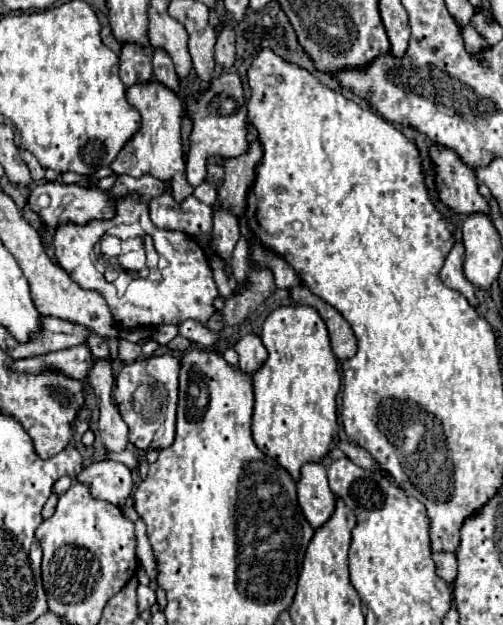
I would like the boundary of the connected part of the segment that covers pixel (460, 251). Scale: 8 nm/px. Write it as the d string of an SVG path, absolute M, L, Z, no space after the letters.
M456 243L456 245L452 247L452 251L448 253L444 267L440 269L440 279L444 281L446 287L450 287L450 289L458 291L460 295L464 295L472 307L478 307L476 289L474 289L474 285L464 277L462 263L464 263L464 245L462 245L462 243Z

